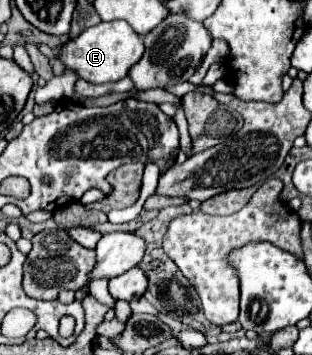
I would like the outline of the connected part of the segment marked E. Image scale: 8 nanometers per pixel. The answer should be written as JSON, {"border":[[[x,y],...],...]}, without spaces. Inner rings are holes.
{"border":[[[126,20],[100,22],[88,30],[84,30],[76,40],[70,40],[62,46],[62,62],[66,68],[72,68],[80,74],[80,78],[92,84],[106,84],[122,80],[128,70],[142,58],[144,42],[142,36],[134,32],[134,28]]]}

